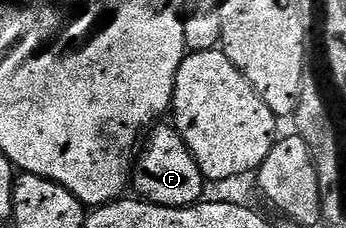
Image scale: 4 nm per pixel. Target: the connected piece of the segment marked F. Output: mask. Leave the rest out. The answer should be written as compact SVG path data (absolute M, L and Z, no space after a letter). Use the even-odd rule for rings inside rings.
M165 123L158 124L148 134L148 137L150 135L149 142L147 137L144 142L145 150L143 145L136 158L131 185L134 190L137 188L136 196L148 201L151 205L182 209L188 205L198 204L206 196L207 182L201 173L199 163L195 163L187 143L177 134L176 128L166 125Z

